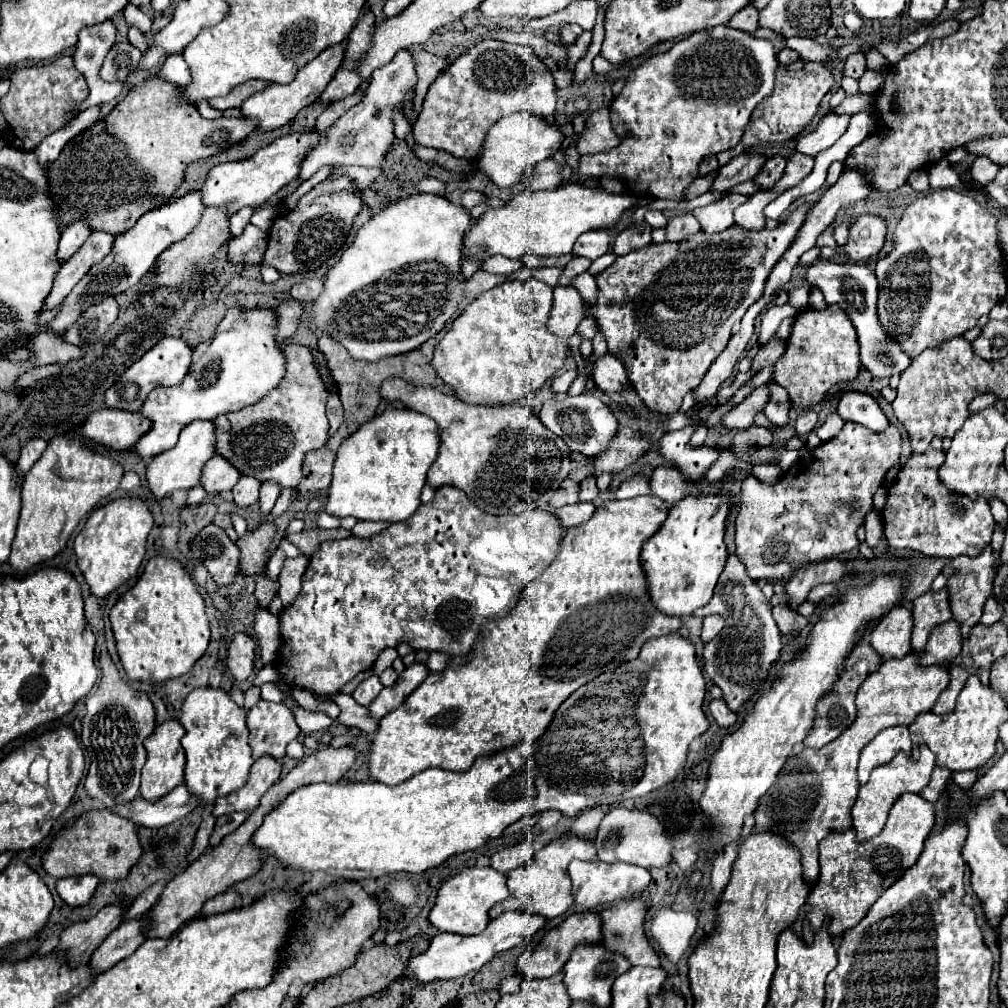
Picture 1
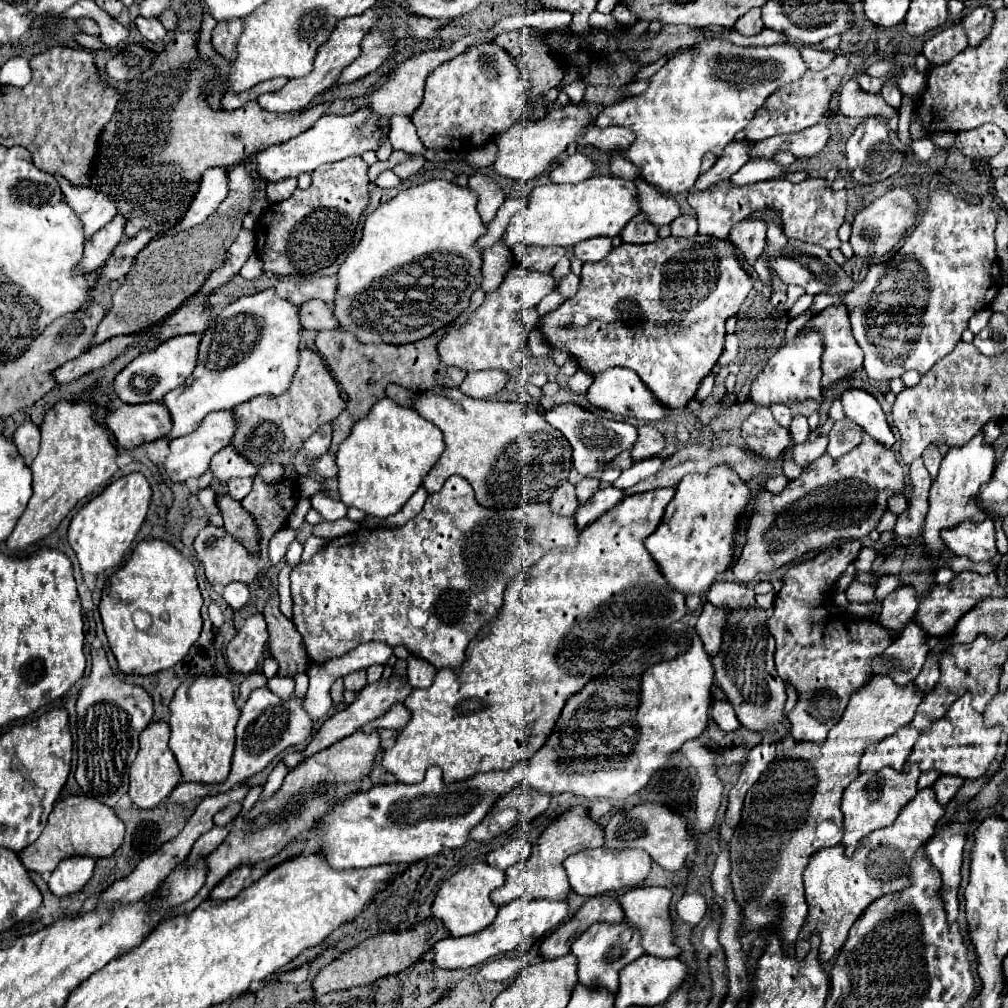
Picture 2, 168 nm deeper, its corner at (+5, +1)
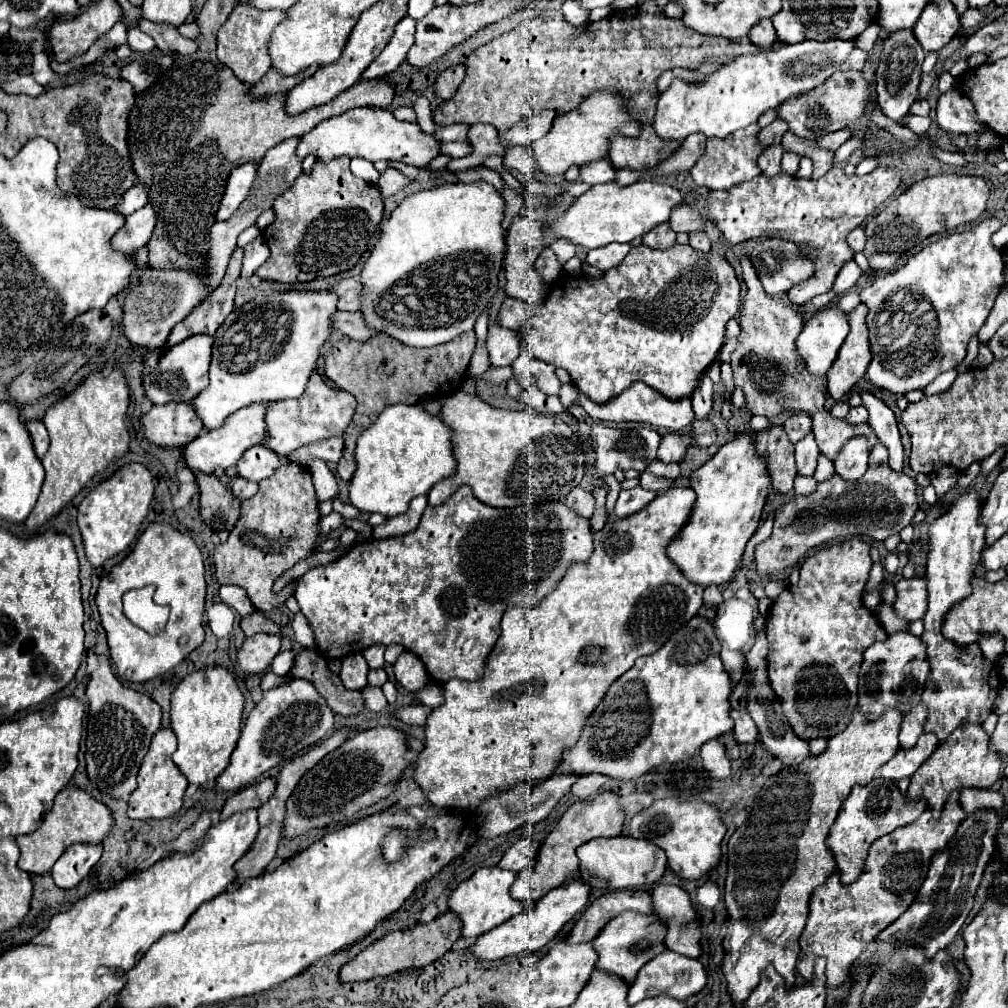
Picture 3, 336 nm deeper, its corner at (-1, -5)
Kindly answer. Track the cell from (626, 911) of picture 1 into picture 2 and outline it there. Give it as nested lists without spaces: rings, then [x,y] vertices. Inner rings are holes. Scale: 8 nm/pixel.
[[[632,888],[618,898],[626,916],[624,918],[626,924],[630,924],[634,930],[640,932],[640,944],[644,948],[644,954],[656,958],[676,958],[680,954],[680,948],[674,946],[672,940],[672,922],[668,912],[670,900],[672,900],[672,892],[666,888]]]

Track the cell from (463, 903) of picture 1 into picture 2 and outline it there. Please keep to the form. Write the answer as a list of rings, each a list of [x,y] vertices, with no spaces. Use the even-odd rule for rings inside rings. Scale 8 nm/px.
[[[486,862],[470,864],[462,870],[458,870],[454,876],[450,876],[438,890],[434,904],[432,904],[432,916],[442,920],[442,924],[448,928],[450,936],[468,936],[484,930],[492,924],[496,918],[498,908],[490,902],[490,892],[500,888],[504,884],[506,876],[504,872],[492,868]]]

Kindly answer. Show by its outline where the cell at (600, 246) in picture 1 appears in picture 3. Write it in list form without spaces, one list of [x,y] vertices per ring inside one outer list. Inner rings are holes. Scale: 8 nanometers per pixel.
[[[612,243],[604,248],[598,248],[598,250],[590,250],[588,252],[588,258],[586,262],[592,264],[594,268],[600,268],[600,270],[610,270],[614,266],[618,266],[624,256],[630,252],[632,244],[621,244],[621,243]]]

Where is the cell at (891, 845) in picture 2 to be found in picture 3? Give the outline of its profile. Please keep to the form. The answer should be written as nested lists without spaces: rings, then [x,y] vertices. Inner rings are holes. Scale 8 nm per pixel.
[[[954,790],[938,820],[932,818],[930,810],[926,810],[916,822],[876,840],[870,848],[864,872],[854,884],[844,886],[840,876],[832,874],[810,898],[808,924],[800,938],[802,952],[796,966],[800,976],[810,980],[814,974],[814,960],[824,956],[828,960],[826,988],[844,984],[852,964],[876,938],[876,934],[890,926],[910,906],[910,902],[914,902],[922,882],[926,880],[934,850],[942,850],[942,846],[946,846],[946,842],[954,836],[954,830],[958,830],[958,822],[962,822],[962,818],[966,818],[966,812],[960,806],[960,790]],[[856,934],[860,934],[860,940]]]

